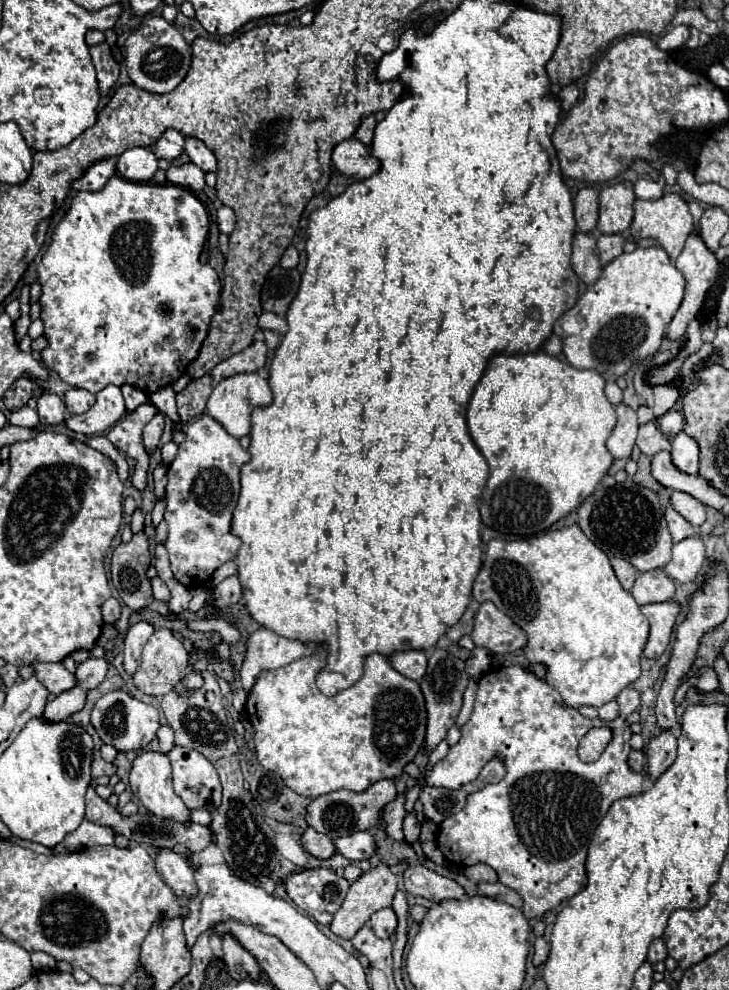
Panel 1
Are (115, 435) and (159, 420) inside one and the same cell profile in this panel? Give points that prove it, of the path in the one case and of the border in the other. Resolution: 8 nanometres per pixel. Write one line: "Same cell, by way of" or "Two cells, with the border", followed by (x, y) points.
Two cells, with the border (150, 455), (144, 448), (142, 432), (145, 428), (145, 425), (147, 425), (147, 423), (151, 421), (155, 413)

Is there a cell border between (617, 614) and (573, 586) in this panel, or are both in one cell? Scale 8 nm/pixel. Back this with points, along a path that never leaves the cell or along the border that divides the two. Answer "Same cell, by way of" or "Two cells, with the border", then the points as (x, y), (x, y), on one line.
Same cell, by way of (581, 584)

